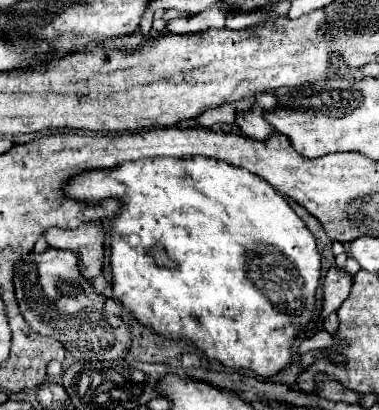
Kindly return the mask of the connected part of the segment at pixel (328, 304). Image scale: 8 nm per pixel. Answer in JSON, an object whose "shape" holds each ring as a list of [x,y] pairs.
{"shape":[[[330,267],[324,283],[322,283],[322,317],[326,319],[330,313],[338,311],[350,293],[352,277],[346,271]]]}

